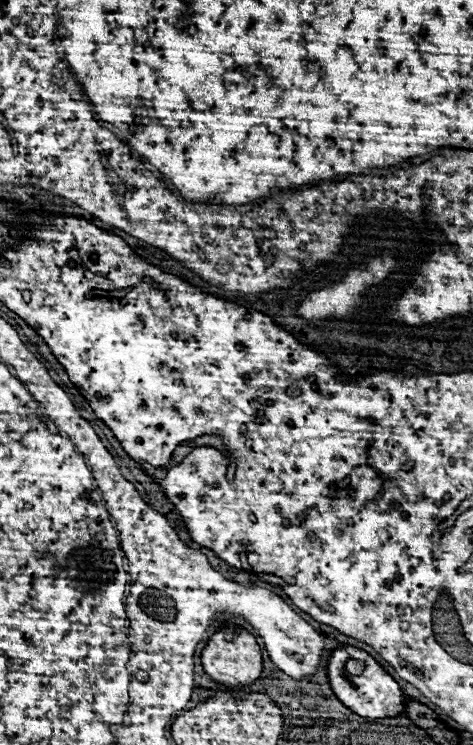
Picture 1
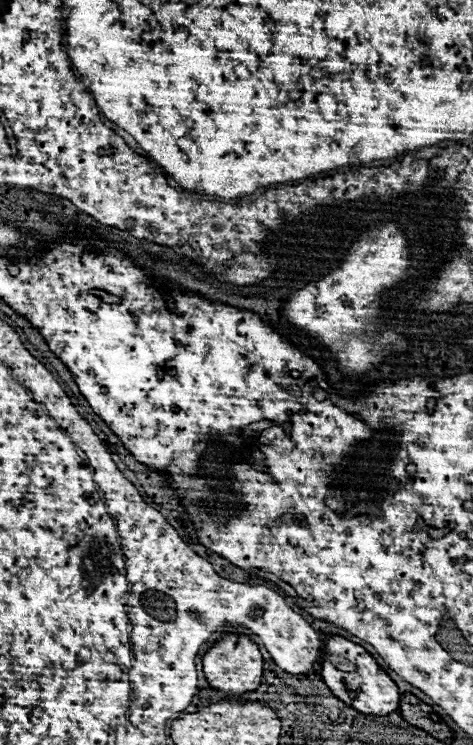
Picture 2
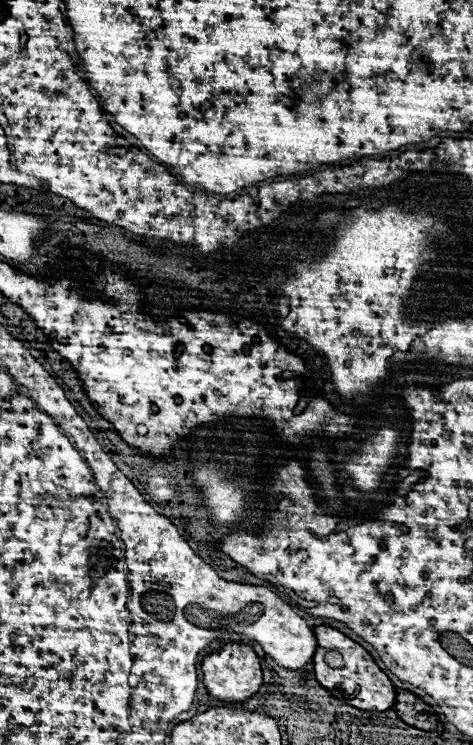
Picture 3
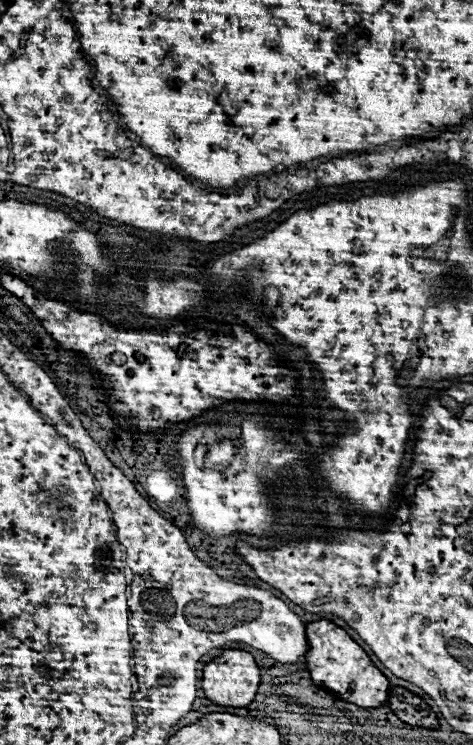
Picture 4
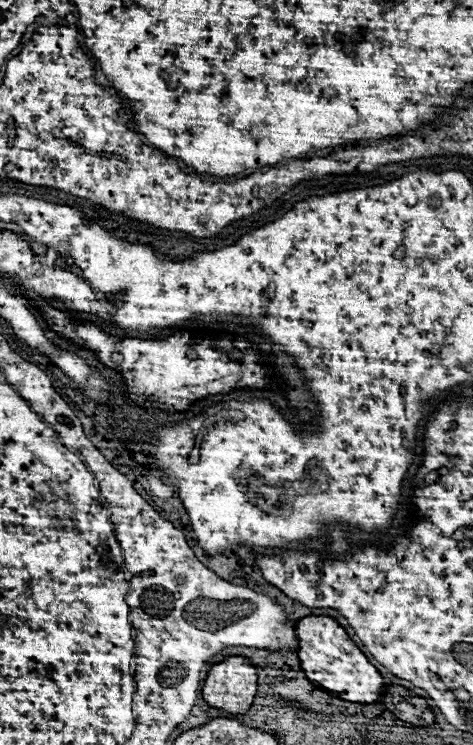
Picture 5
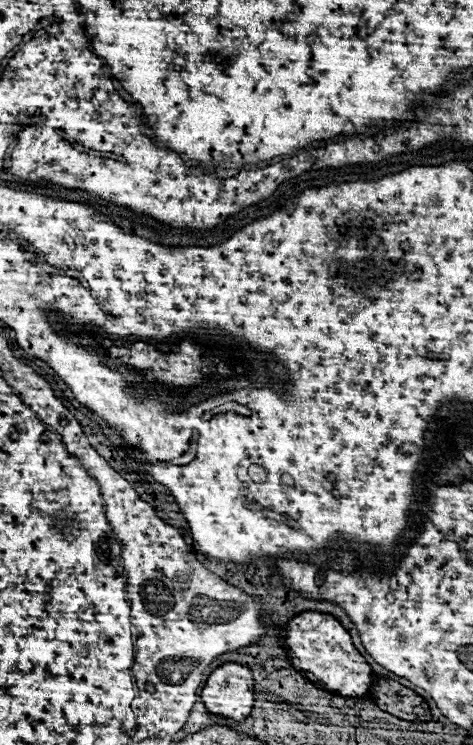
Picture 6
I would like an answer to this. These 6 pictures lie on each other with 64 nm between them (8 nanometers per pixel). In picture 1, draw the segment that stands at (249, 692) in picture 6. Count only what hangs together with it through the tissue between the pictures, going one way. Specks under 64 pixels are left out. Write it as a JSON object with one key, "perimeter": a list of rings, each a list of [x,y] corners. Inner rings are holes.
{"perimeter":[[[220,630],[206,644],[206,648],[202,652],[202,666],[204,666],[204,672],[210,676],[210,680],[214,680],[226,688],[238,690],[238,688],[248,686],[260,678],[260,674],[262,674],[262,652],[260,652],[260,646],[252,634],[248,634],[248,632],[232,634],[232,632]]]}

